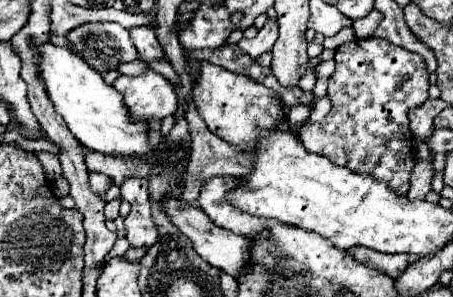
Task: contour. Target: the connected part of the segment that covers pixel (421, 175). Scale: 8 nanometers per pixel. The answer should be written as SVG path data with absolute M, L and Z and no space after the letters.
M430 153L430 159L424 161L424 159L418 159L412 173L410 173L410 181L412 181L412 187L408 191L408 197L410 199L424 199L426 193L432 189L432 177L434 177L434 153Z

